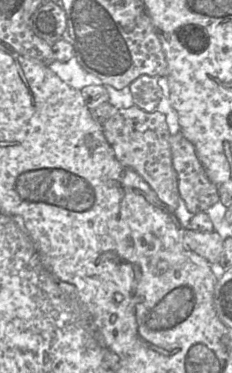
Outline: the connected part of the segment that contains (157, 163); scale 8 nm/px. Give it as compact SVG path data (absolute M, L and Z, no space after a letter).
M133 105L115 111L102 127L115 157L124 166L137 173L162 203L173 212L183 204L179 195L177 174L172 163L171 134L162 112L147 112Z

